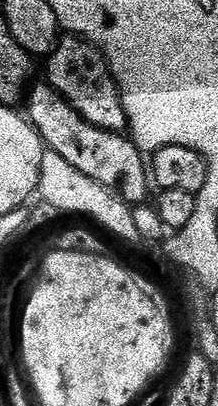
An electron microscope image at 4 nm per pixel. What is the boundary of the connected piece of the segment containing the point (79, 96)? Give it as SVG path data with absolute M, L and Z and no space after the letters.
M65 35L57 42L57 48L47 58L49 64L48 84L55 91L67 99L67 103L87 123L103 127L112 133L125 133L129 116L121 102L121 90L117 88L117 80L109 71L109 62L106 61L104 53L95 45L89 44L84 37L76 35Z

